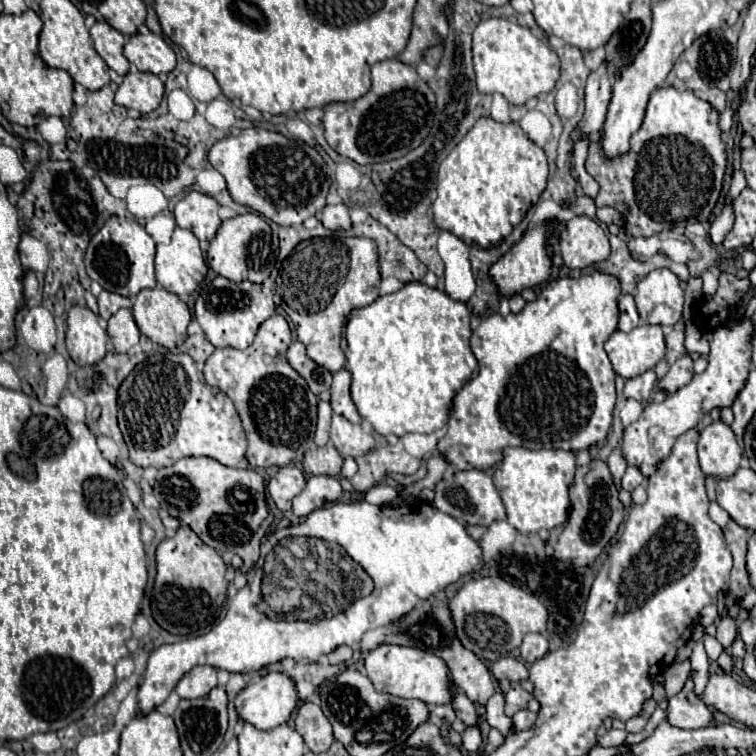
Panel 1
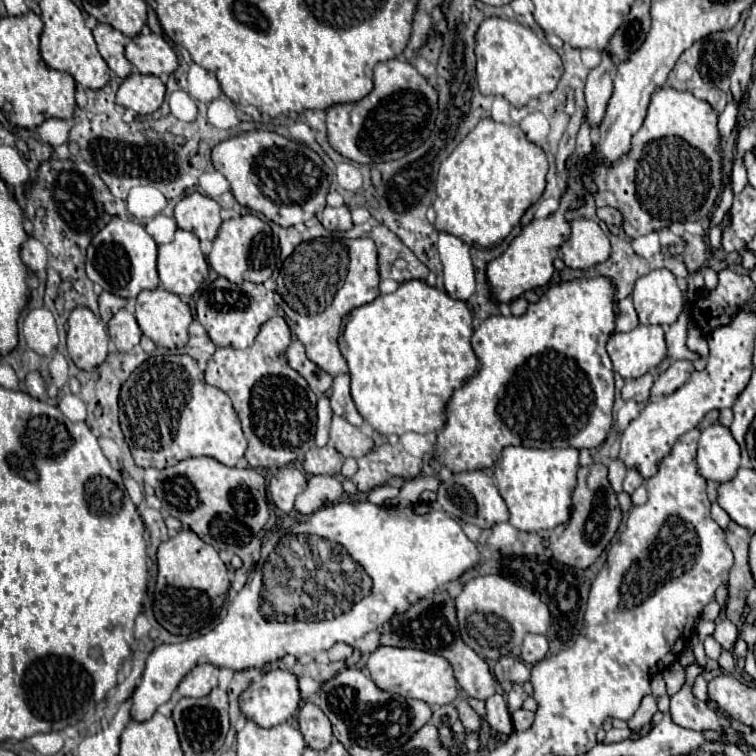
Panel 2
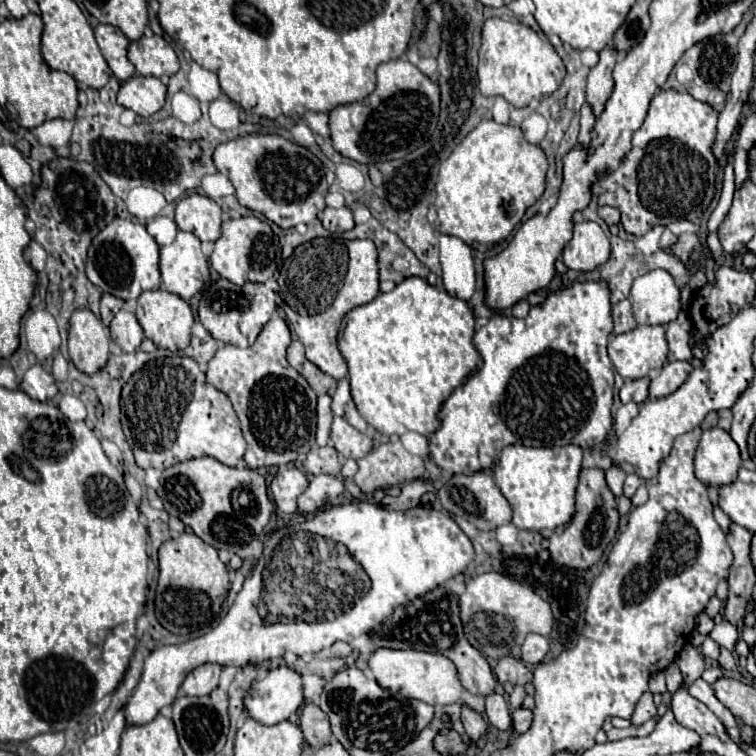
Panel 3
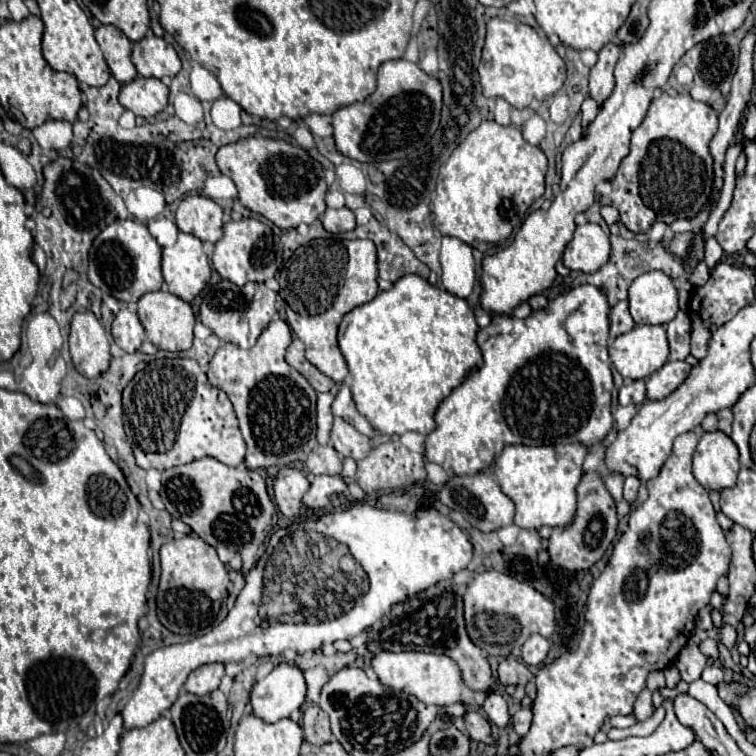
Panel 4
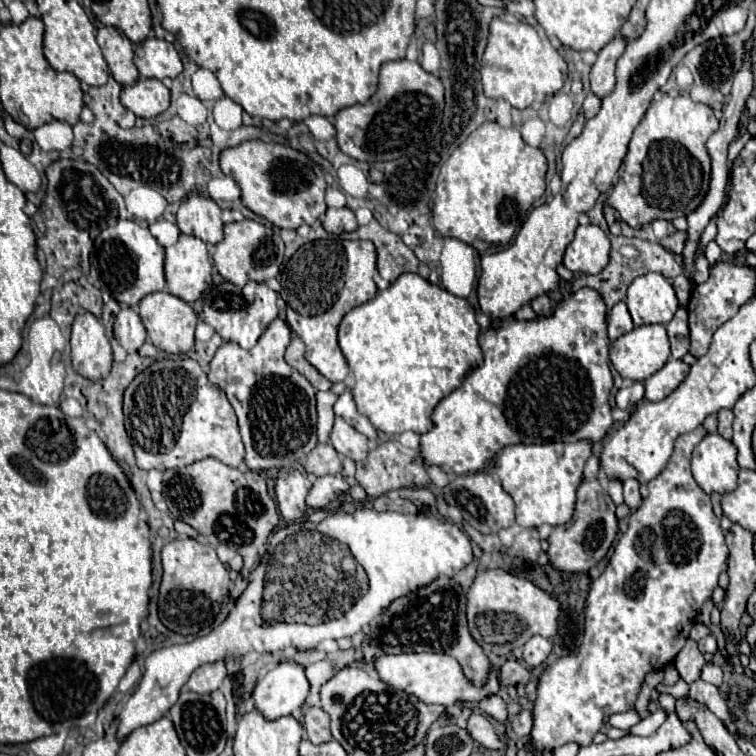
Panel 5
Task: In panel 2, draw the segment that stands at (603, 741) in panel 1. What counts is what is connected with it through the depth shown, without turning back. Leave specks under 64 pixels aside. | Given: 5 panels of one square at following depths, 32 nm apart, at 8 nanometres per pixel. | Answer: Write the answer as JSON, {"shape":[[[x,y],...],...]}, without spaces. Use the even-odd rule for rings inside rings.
{"shape":[[[612,728],[608,732],[606,732],[606,738],[604,738],[604,744],[614,744],[614,742],[622,742],[622,740],[626,740],[628,736],[630,736],[632,732],[626,729],[618,729]]]}

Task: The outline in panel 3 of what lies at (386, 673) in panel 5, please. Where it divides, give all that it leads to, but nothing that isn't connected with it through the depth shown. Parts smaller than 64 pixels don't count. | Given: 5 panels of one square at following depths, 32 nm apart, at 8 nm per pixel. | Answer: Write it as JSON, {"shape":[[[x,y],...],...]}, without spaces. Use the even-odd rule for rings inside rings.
{"shape":[[[378,648],[370,656],[368,666],[370,666],[376,682],[382,688],[390,690],[390,692],[398,692],[398,694],[402,694],[406,698],[416,698],[416,700],[422,700],[422,702],[432,704],[432,706],[438,706],[438,704],[444,706],[444,704],[462,702],[462,704],[468,704],[478,714],[484,714],[484,698],[472,696],[470,692],[464,692],[464,688],[460,688],[460,680],[456,676],[456,668],[446,656],[420,652],[420,650]]]}

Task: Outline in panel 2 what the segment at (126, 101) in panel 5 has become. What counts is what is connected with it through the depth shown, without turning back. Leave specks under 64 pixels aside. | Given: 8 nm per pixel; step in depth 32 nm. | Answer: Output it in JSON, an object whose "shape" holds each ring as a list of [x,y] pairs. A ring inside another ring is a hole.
{"shape":[[[132,72],[124,78],[116,92],[116,104],[136,110],[140,116],[148,116],[164,102],[166,86],[158,76]]]}

